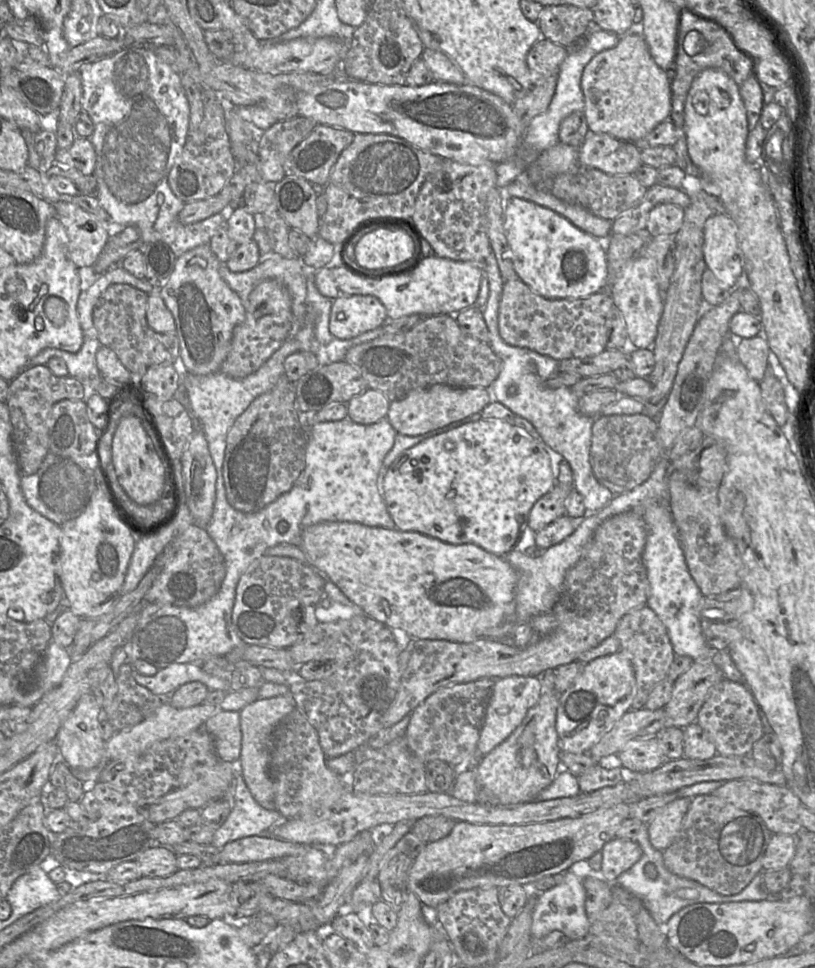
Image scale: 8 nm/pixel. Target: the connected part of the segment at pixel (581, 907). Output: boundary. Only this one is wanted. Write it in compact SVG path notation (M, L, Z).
M569 870L563 873L562 880L551 889L538 894L532 916L531 934L534 938L542 938L554 930L561 931L567 940L578 940L585 937L590 929L591 921L585 912L585 889L582 879Z

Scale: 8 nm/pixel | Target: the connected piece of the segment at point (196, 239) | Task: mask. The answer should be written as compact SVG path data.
M131 47L83 65L79 76L83 90L81 109L94 124L93 134L88 139L96 153L93 175L99 187L97 199L110 215L112 230L136 227L144 244L163 241L177 258L193 248L209 244L217 230L226 225L226 215L232 208L196 223L183 224L179 213L185 203L175 196L168 184L170 170L183 150L189 128L190 107L181 75L163 62L150 47Z

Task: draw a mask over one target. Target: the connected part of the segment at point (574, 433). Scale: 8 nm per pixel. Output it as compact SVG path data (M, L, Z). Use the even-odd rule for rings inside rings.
M493 252L486 258L482 266L489 281L488 301L482 308L483 317L489 331L489 345L501 359L501 371L490 387L493 400L506 406L515 415L527 419L536 428L546 447L562 456L569 463L573 473L574 490L581 494L588 511L598 512L608 505L615 495L598 482L592 471L590 448L592 426L595 418L580 413L578 409L580 396L570 387L551 389L545 386L547 379L555 372L560 372L558 371L560 361L528 348L511 346L501 338L498 329L498 310L504 280ZM529 361L535 362L536 373L528 373L527 363ZM511 386L516 387L514 395L508 395L507 393Z

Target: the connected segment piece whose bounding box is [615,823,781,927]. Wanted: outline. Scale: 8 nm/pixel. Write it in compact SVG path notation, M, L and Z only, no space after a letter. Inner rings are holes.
M643 823L638 834L636 835L636 842L642 849L641 858L631 868L620 874L616 878L615 883L638 897L659 926L663 927L666 925L672 915L684 907L695 903L725 903L762 900L777 901L781 899L780 893L769 893L760 888L760 883L764 879L761 871L740 893L728 896L721 895L694 880L683 878L671 873L664 865L663 851L656 850L650 843L647 825L648 824ZM648 863L652 863L656 867L657 878L654 880L651 880L645 876L644 867Z

